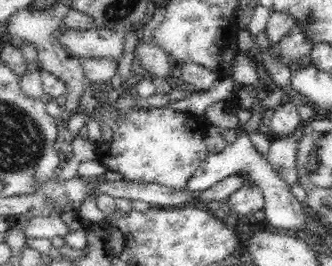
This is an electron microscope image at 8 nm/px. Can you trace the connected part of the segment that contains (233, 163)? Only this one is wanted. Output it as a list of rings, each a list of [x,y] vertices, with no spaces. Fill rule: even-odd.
[[[238,133],[236,141],[228,144],[223,152],[210,154],[199,164],[197,171],[187,182],[187,189],[200,193],[219,183],[225,176],[231,174],[243,174],[247,178],[248,185],[257,185],[263,190],[265,221],[271,225],[273,230],[294,233],[299,229],[307,227],[309,215],[305,213],[305,207],[291,194],[291,186],[281,179],[281,176],[269,166],[267,155],[259,153],[253,146],[249,133]]]

